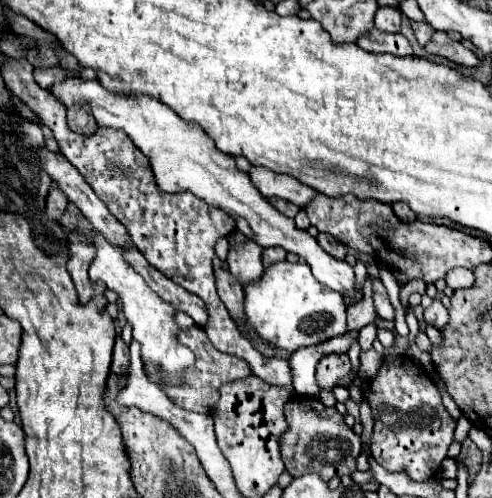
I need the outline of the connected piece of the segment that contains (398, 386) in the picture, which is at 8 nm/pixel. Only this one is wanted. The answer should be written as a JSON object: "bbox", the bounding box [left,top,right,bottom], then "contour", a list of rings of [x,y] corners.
{"bbox":[362,356,456,482],"contour":[[[396,356],[390,362],[384,360],[378,374],[362,388],[362,400],[372,408],[374,460],[388,472],[406,472],[416,482],[436,476],[452,444],[456,420],[444,408],[436,384],[422,368],[408,356]]]}

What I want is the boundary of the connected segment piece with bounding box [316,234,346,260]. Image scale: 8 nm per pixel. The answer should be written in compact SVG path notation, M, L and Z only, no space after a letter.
M318 234L318 244L330 254L330 256L334 256L334 258L338 258L338 260L342 260L344 256L346 256L346 248L344 248L344 244L340 244L336 238L332 238L330 234Z

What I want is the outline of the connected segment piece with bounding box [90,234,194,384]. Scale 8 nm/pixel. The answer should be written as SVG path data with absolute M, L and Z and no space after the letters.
M98 234L94 238L94 246L96 246L96 258L90 266L92 280L104 282L110 290L114 290L120 296L124 316L132 324L132 336L134 336L134 340L138 340L142 344L142 360L152 362L152 364L160 366L162 370L166 370L170 384L180 384L180 374L184 372L184 368L194 366L194 354L190 352L190 348L182 346L176 340L176 334L180 330L174 322L176 310L172 310L172 306L168 306L168 302L164 302L156 292L152 292L150 286L144 282L144 278L140 278L140 274L136 274L132 270L132 266L128 266L128 262L124 262L124 252L118 246L104 242L102 234Z

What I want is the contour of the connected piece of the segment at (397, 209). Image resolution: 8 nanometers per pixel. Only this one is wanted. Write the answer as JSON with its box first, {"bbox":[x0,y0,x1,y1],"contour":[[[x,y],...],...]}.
{"bbox":[392,202,416,222],"contour":[[[396,202],[396,204],[392,204],[392,208],[394,208],[394,214],[396,214],[400,220],[404,220],[404,222],[412,222],[412,220],[416,220],[416,214],[410,210],[408,204],[404,204],[404,202]]]}

